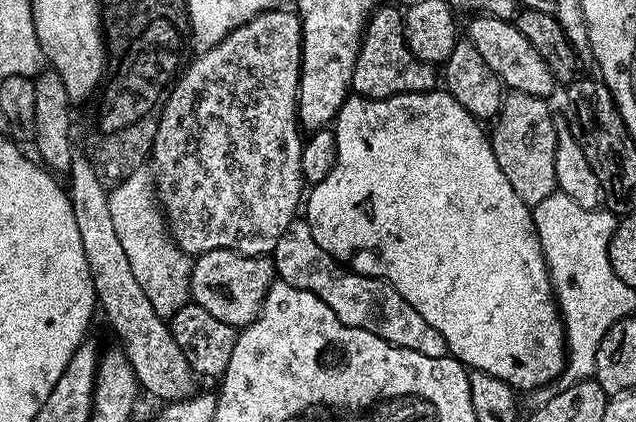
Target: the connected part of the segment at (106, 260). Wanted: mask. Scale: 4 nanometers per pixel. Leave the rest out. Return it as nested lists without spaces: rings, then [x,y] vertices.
[[[80,154],[72,157],[72,169],[66,174],[66,191],[74,210],[74,223],[82,238],[82,250],[86,250],[86,262],[90,266],[99,311],[104,311],[109,326],[116,331],[121,344],[119,347],[134,370],[137,385],[143,391],[145,388],[150,395],[157,396],[160,402],[187,400],[197,391],[197,377],[190,362],[186,362],[186,354],[178,350],[178,342],[174,342],[168,329],[168,320],[160,316],[154,306],[150,306],[146,290],[138,286],[138,278],[134,278],[134,270],[130,270],[130,262],[126,259],[126,250],[114,230],[108,201],[109,189],[93,163]]]

